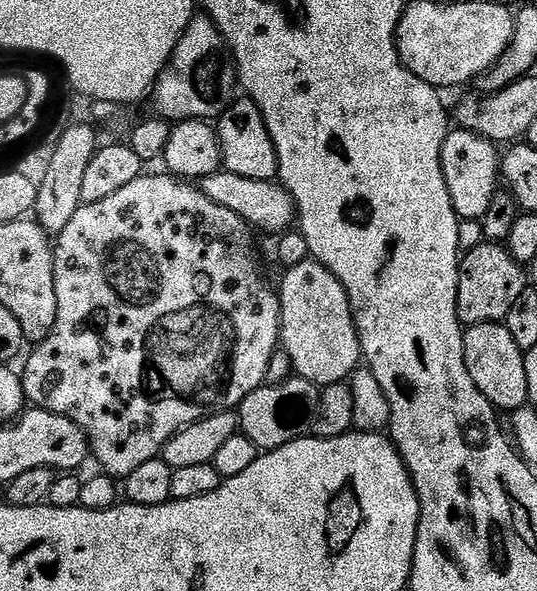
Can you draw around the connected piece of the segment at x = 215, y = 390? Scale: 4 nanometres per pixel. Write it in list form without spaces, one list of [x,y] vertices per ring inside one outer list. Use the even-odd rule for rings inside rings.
[[[141,175],[138,179],[134,179],[134,183],[129,183],[127,187],[122,187],[122,191],[117,191],[114,195],[109,195],[107,199],[102,199],[102,203],[90,203],[89,205],[81,205],[78,211],[74,211],[74,219],[70,219],[70,223],[66,223],[66,227],[55,238],[54,252],[54,291],[58,295],[58,313],[54,319],[54,325],[46,340],[39,342],[35,346],[36,349],[28,357],[28,362],[22,370],[22,378],[24,385],[25,398],[35,408],[45,409],[51,413],[62,415],[66,419],[70,419],[81,431],[86,435],[88,440],[88,448],[91,456],[96,457],[96,461],[101,465],[103,472],[113,479],[123,479],[130,475],[130,471],[135,471],[138,467],[142,467],[142,463],[150,463],[157,460],[163,452],[164,445],[171,439],[180,429],[185,429],[187,425],[192,425],[196,421],[202,420],[204,417],[212,417],[215,413],[226,413],[235,410],[242,403],[242,399],[246,399],[246,395],[250,395],[255,389],[265,384],[268,373],[268,364],[272,361],[272,352],[278,349],[281,344],[280,340],[280,299],[275,288],[272,289],[264,282],[264,277],[260,274],[260,261],[256,258],[256,241],[253,230],[238,215],[234,215],[234,211],[229,211],[227,207],[218,207],[218,203],[214,203],[214,199],[210,199],[195,184],[189,183],[187,180],[171,175],[163,175],[164,177],[148,177],[149,175]]]

